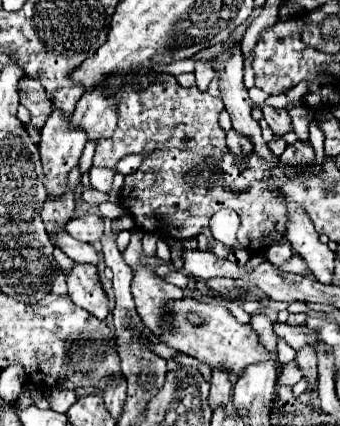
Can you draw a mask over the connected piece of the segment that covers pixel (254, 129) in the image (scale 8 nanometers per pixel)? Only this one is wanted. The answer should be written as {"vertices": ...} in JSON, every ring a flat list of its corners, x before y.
{"vertices":[[237,47,231,59,225,65,217,65,213,59,209,59,211,67,217,71,219,69,219,89,221,89,221,99,225,103,225,109,231,115,233,127,247,135,255,147,255,151,269,163,275,163,275,157,267,143,261,137,261,127,257,121,251,117,251,99,247,95,247,89,243,85,243,55,241,49]]}

